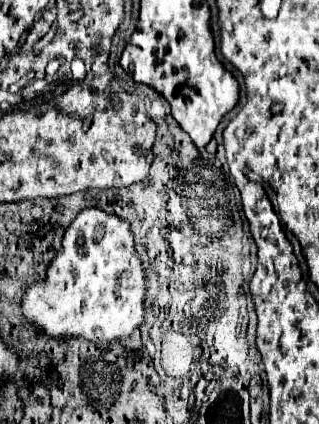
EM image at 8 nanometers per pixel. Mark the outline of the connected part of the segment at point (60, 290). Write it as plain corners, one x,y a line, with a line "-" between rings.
90,207
80,211
66,229
44,279
24,287
20,301
22,327
34,327
38,337
56,343
76,337
88,343
122,341
144,323
148,313
146,293
146,269
136,253
130,223
100,207

